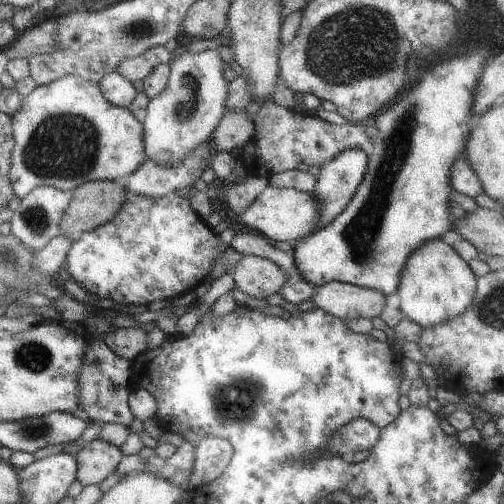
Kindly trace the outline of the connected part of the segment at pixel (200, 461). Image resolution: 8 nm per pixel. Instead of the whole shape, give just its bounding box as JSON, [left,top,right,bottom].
[189,437,234,489]

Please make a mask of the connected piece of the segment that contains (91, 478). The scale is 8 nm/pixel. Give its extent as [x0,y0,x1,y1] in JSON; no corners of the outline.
[75,439,123,487]

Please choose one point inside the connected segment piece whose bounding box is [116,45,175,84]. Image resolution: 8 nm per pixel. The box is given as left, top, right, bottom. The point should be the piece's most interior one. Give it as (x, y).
(135, 68)

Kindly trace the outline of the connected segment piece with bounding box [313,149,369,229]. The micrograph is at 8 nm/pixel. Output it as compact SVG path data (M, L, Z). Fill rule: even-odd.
M346 149L319 168L313 190L321 204L317 229L332 222L346 208L364 178L368 163L368 149Z

